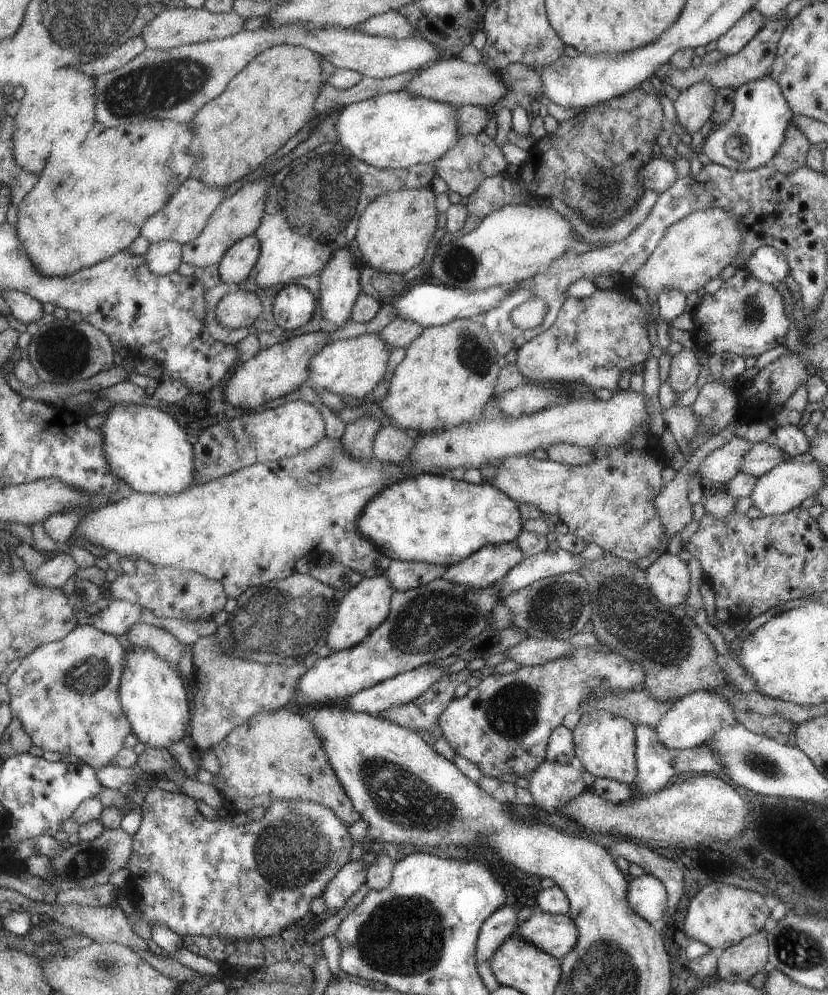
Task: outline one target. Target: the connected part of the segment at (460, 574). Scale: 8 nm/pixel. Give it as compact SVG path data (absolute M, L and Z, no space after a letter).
M517 542L489 544L482 546L467 558L464 558L463 561L446 567L440 579L453 582L453 584L463 584L463 586L469 586L473 590L481 590L485 586L492 586L495 582L499 582L500 578L503 578L509 570L517 566L521 561L523 561L523 558Z

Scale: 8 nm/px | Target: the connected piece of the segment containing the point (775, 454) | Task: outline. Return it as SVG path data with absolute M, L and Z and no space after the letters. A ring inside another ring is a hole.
M764 441L758 442L743 454L739 472L747 474L747 476L753 476L756 479L763 476L765 472L779 466L783 460L787 460L787 457L783 455L779 448Z

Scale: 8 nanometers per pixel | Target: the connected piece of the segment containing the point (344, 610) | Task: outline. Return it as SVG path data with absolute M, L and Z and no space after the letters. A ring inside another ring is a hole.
M383 575L362 577L337 604L333 622L327 628L326 646L331 651L340 651L364 641L388 617L394 592L392 583Z

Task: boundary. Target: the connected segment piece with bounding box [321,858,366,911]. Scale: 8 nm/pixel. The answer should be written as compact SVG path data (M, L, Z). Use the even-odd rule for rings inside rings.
M353 859L347 865L339 869L333 878L329 880L328 885L325 886L325 892L321 895L323 904L325 904L326 911L339 910L345 900L351 896L366 882L366 867L363 860Z

